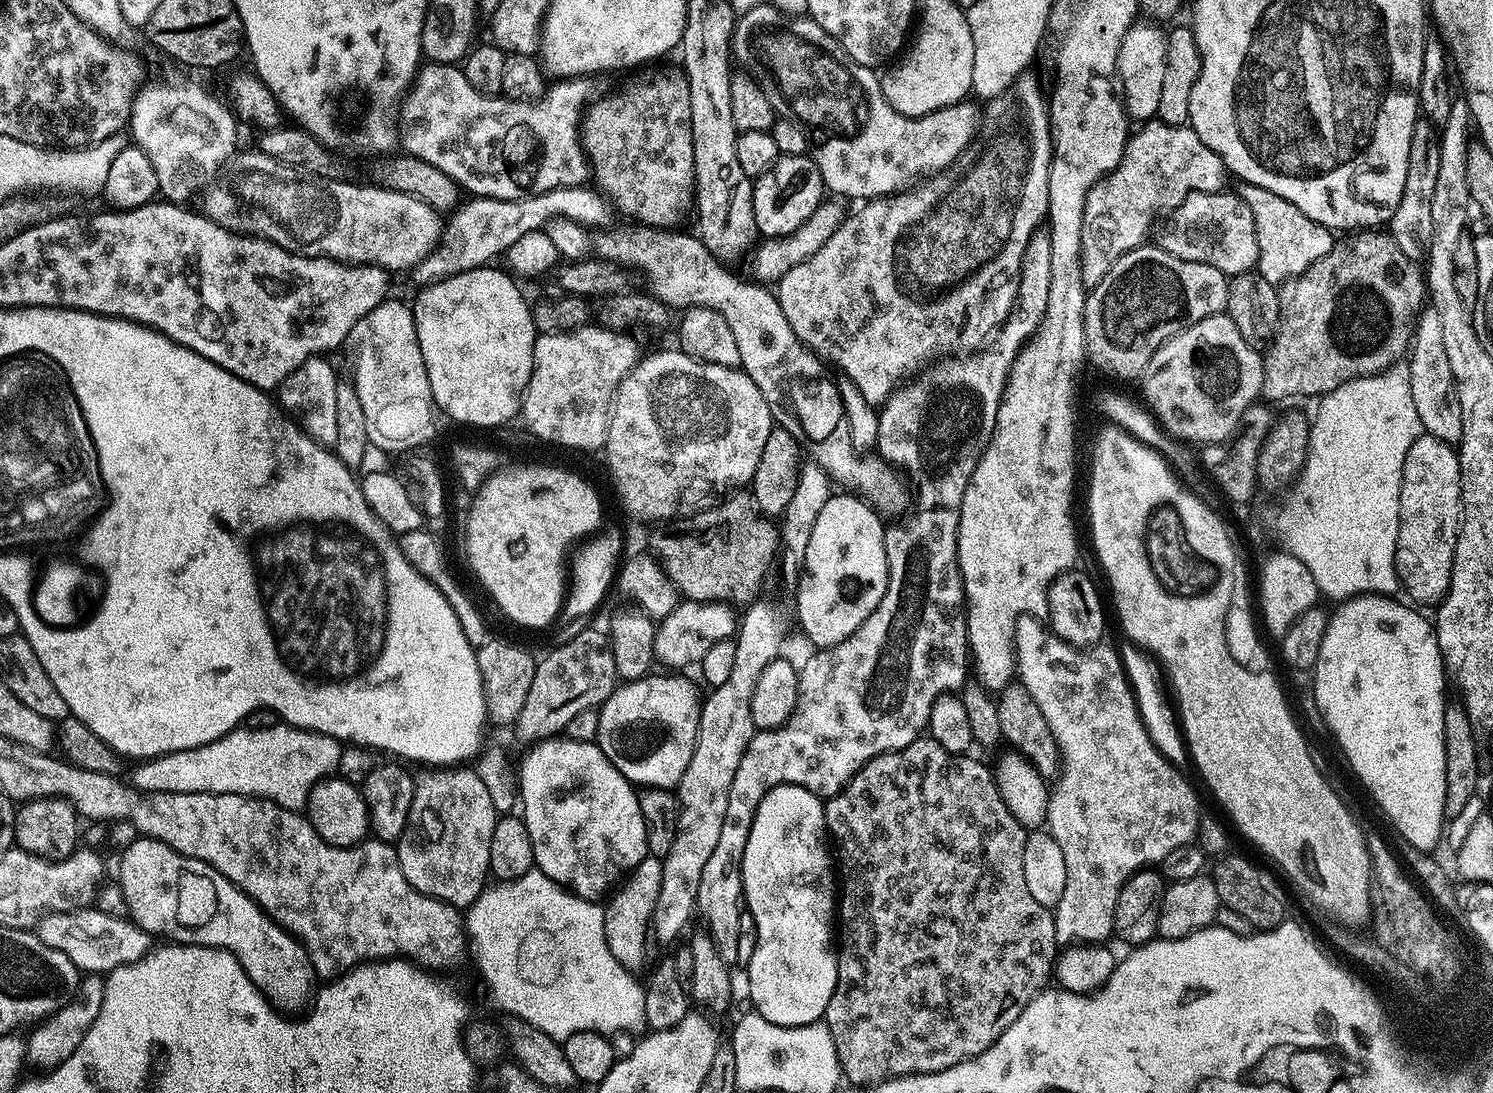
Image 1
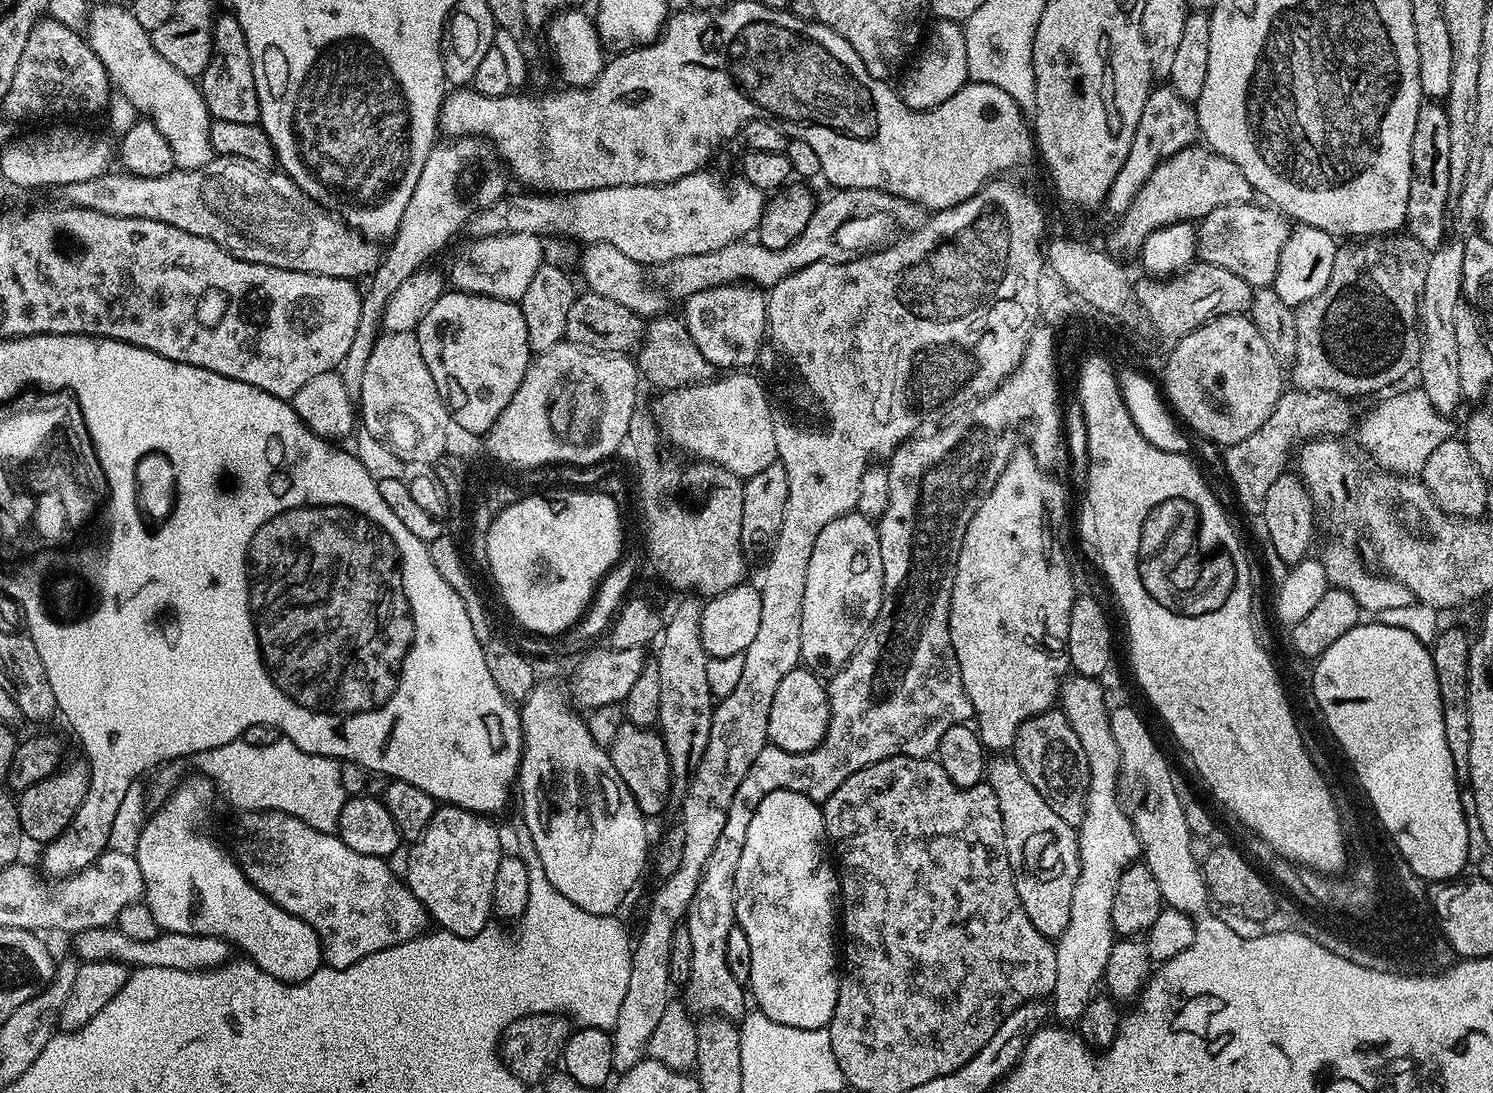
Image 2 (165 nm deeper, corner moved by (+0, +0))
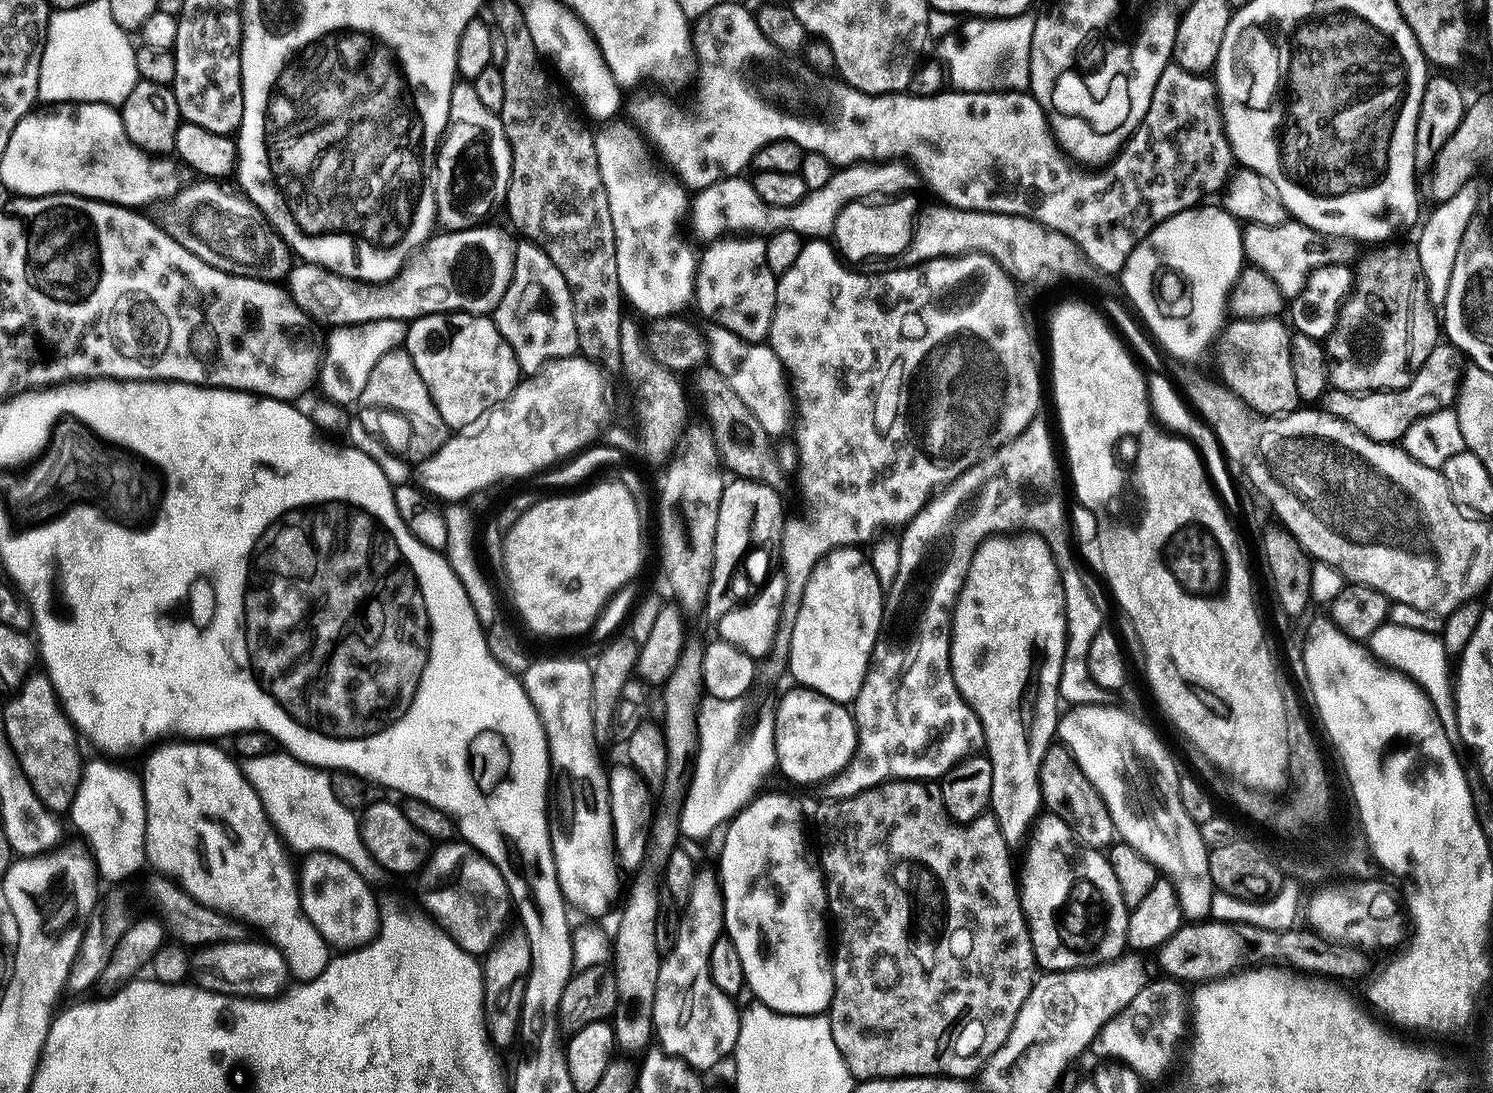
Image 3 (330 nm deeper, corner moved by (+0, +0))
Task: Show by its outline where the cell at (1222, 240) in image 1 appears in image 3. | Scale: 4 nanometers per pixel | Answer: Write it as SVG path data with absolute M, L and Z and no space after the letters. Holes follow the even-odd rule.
M1291 218L1278 226L1244 224L1241 240L1245 261L1251 267L1262 270L1262 274L1270 274L1270 278L1274 278L1274 286L1278 286L1278 290L1285 298L1299 294L1305 286L1306 278L1318 266L1351 265L1358 256L1357 241L1345 236L1316 232L1310 226Z

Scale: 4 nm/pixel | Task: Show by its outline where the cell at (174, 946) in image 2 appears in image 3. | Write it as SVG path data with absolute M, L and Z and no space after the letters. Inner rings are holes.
M249 938L246 940L226 940L223 944L209 944L197 951L195 953L196 957L191 957L190 960L190 968L196 971L196 980L195 983L199 985L201 988L207 988L209 992L221 992L222 994L226 994L227 996L246 996L249 998L271 998L273 996L280 995L281 992L284 991L285 988L289 987L290 984L290 973L288 967L286 966L286 962L284 961L284 954L279 952L273 944L269 944L260 938Z

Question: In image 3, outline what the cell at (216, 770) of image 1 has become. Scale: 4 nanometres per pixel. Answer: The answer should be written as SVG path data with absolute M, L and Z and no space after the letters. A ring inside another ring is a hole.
M283 750L274 751L269 756L259 756L243 761L242 771L244 777L250 782L250 786L258 794L268 815L268 820L276 829L276 835L293 853L295 853L294 851L300 852L299 854L329 852L342 858L350 866L354 866L354 870L358 870L361 878L373 886L379 886L386 879L383 866L373 858L370 850L366 850L366 846L362 842L357 813L351 812L349 808L342 806L342 802L338 802L338 798L334 798L332 778L327 771L304 764L296 756L289 756Z

